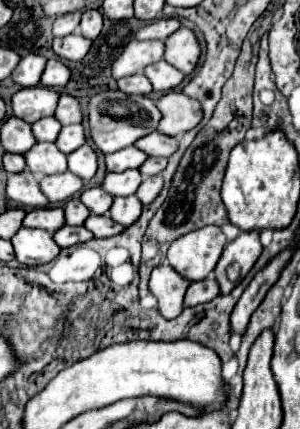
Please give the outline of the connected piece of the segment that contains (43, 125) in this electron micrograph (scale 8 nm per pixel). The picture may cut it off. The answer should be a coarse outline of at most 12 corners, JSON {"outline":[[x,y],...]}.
{"outline":[[40,118],[32,124],[32,134],[54,142],[60,132],[56,118]]}

